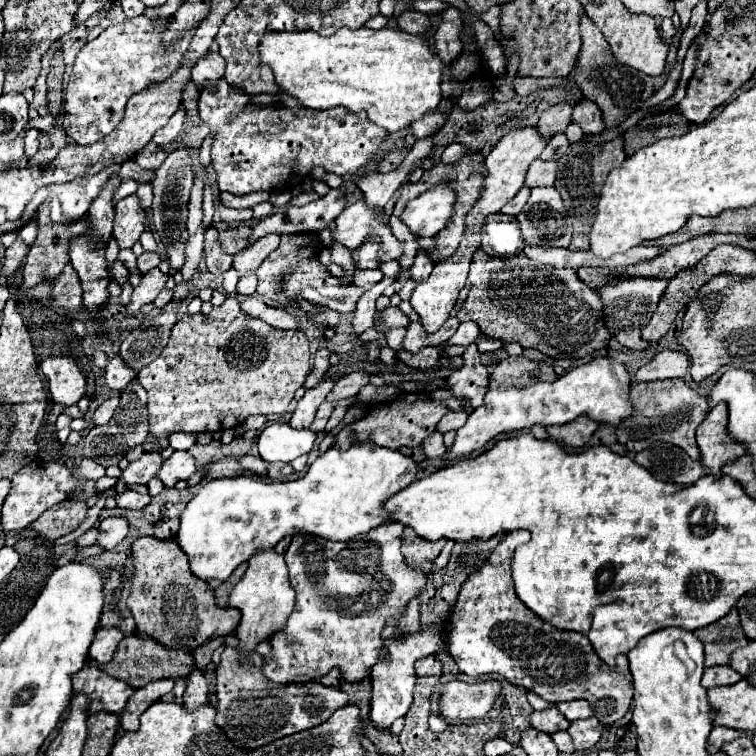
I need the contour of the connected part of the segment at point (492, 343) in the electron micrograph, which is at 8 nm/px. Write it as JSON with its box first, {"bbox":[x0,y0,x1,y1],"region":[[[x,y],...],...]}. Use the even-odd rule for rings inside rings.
{"bbox":[476,336,502,352],"region":[[[480,336],[480,338],[476,340],[476,344],[478,344],[478,350],[480,350],[480,352],[498,350],[498,348],[502,346],[502,342],[500,342],[500,340],[496,340],[496,338],[488,338],[488,336]]]}

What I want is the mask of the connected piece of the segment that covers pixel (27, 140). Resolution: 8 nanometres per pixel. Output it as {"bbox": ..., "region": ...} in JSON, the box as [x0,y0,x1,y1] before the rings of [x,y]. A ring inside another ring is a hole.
{"bbox":[24,128,40,156],"region":[[[36,128],[26,130],[26,134],[24,134],[24,146],[26,146],[24,152],[26,152],[26,156],[34,156],[38,152],[38,136],[40,136],[40,132]]]}

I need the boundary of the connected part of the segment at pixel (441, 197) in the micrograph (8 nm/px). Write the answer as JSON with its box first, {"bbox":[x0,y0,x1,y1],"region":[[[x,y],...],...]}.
{"bbox":[402,182,456,236],"region":[[[440,182],[440,186],[432,186],[432,190],[408,202],[402,220],[416,236],[436,236],[452,218],[452,202],[456,202],[452,186]]]}

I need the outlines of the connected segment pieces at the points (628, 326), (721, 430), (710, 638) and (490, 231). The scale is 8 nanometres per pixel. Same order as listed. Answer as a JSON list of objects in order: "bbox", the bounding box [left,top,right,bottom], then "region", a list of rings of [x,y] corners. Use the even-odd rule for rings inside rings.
[{"bbox":[600,278,668,350],"region":[[[634,278],[634,280],[620,280],[616,284],[608,284],[600,290],[600,298],[604,302],[604,322],[610,334],[618,338],[620,344],[634,350],[644,350],[648,346],[646,340],[642,340],[640,330],[648,324],[648,318],[656,310],[656,304],[660,296],[664,294],[668,282],[664,278]]]},{"bbox":[696,404,744,478],"region":[[[718,404],[708,412],[706,420],[696,430],[700,462],[714,478],[720,476],[722,466],[732,464],[744,454],[744,448],[732,444],[732,440],[726,436],[726,422],[726,404]]]},{"bbox":[694,608,748,668],"region":[[[732,608],[730,614],[708,624],[706,628],[698,628],[694,634],[704,642],[704,654],[706,654],[704,666],[706,668],[728,664],[730,654],[746,646],[748,642],[746,634],[742,632],[736,608]]]},{"bbox":[480,214,524,256],"region":[[[508,214],[490,216],[490,220],[486,222],[486,226],[482,230],[480,248],[490,256],[514,256],[514,254],[520,254],[524,250],[524,238],[520,236],[520,226],[518,226],[516,217],[508,216]]]}]

